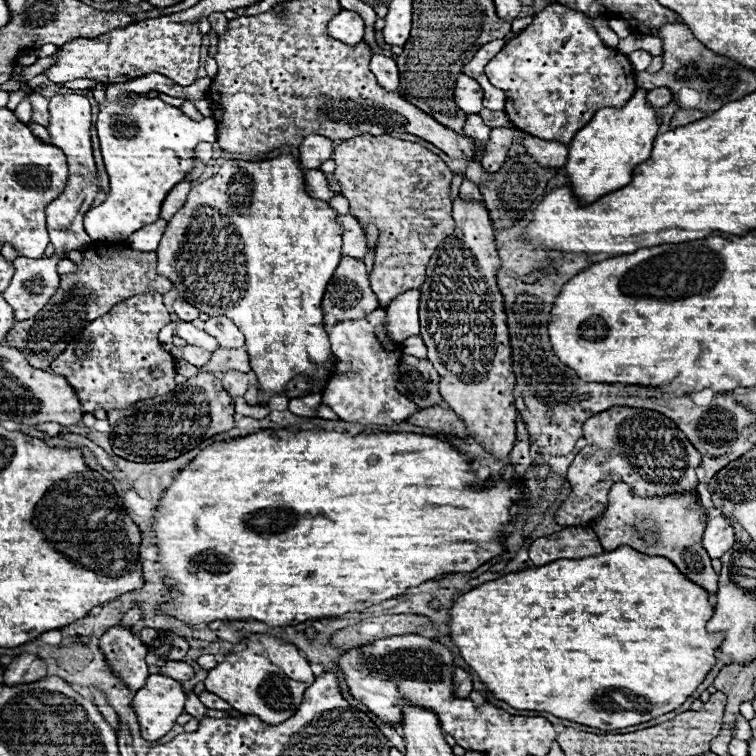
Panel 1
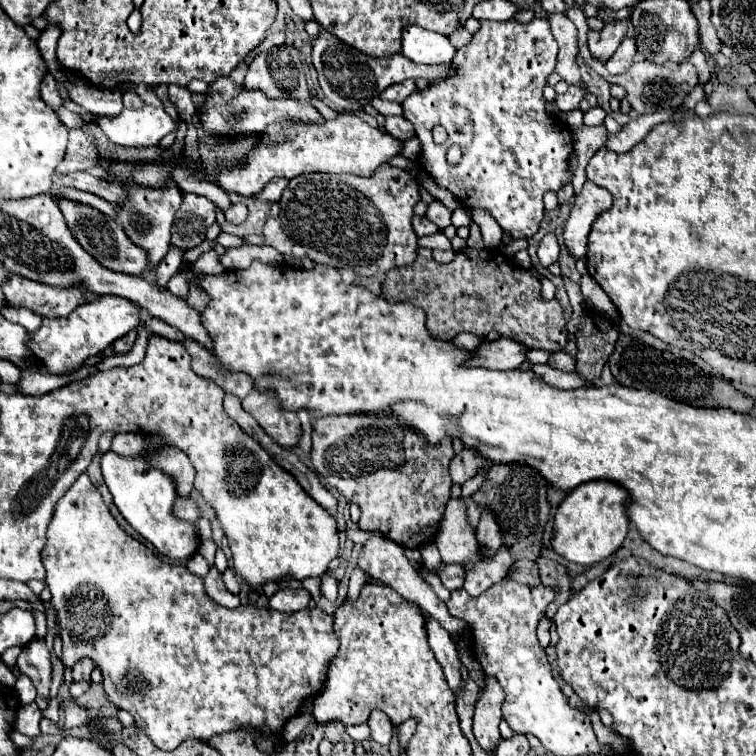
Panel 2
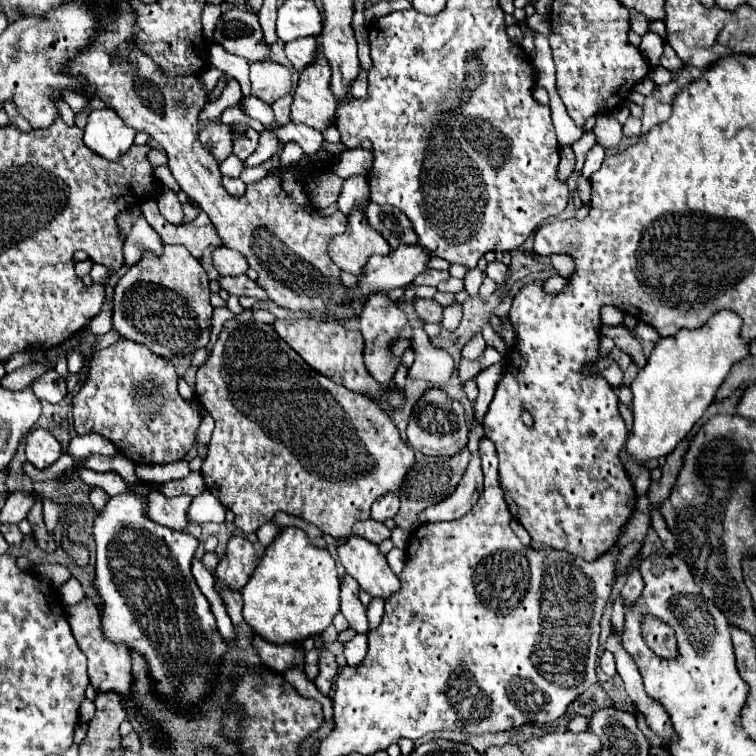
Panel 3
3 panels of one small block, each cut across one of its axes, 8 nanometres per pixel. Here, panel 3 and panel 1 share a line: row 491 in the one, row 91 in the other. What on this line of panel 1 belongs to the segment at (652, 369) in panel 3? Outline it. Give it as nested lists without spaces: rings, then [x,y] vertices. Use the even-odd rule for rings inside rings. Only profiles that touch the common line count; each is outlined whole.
[[[636,88],[632,98],[622,108],[600,108],[592,120],[578,130],[568,146],[566,172],[570,186],[582,204],[590,204],[590,200],[598,200],[598,196],[630,182],[632,168],[650,158],[652,142],[658,136],[658,126],[656,110],[646,104],[646,90]]]

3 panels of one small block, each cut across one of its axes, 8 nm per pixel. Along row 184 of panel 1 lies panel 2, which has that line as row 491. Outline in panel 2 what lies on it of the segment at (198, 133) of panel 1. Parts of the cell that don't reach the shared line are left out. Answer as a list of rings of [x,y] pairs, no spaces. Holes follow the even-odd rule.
[[[116,452],[102,454],[100,470],[110,494],[114,496],[114,504],[118,506],[120,514],[128,520],[128,524],[138,534],[142,534],[148,542],[152,542],[152,546],[162,556],[170,560],[186,562],[192,554],[196,554],[200,540],[194,530],[194,524],[172,516],[176,490],[174,490],[174,482],[170,482],[170,476],[150,468],[150,464],[142,458],[122,458]]]

